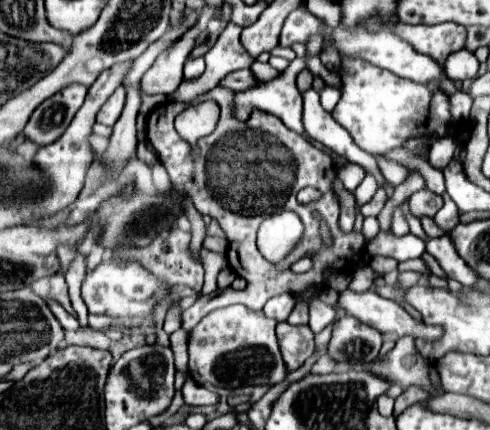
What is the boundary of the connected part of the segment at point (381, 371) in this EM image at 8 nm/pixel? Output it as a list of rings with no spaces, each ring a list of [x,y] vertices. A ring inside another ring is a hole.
[[[412,336],[400,338],[394,350],[388,352],[380,364],[374,364],[372,372],[404,388],[416,384],[424,386],[430,392],[440,392],[440,388],[432,386],[428,380],[428,360],[416,352]]]

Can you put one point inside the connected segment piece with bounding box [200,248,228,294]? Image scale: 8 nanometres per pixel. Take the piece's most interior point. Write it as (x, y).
(213, 263)

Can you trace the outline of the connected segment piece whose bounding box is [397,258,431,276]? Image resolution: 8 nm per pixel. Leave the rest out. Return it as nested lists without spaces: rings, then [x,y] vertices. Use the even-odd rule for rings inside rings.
[[[421,258],[399,263],[397,269],[399,273],[407,270],[412,270],[420,272],[424,276],[429,276],[431,274],[430,270],[427,268],[425,262]]]

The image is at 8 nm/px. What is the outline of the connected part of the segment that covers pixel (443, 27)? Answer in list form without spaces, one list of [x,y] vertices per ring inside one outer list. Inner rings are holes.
[[[404,22],[394,24],[396,36],[412,44],[416,52],[432,56],[444,72],[444,60],[462,48],[466,48],[466,28],[456,22],[442,22],[434,26],[412,26]]]

